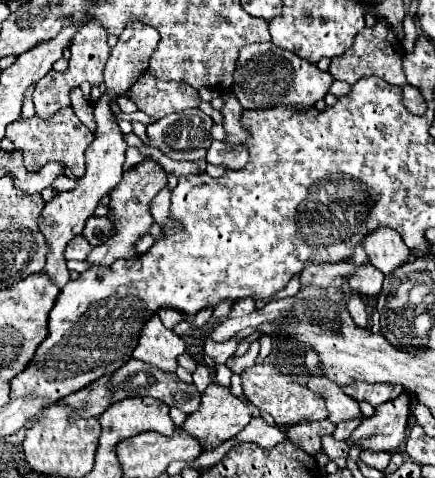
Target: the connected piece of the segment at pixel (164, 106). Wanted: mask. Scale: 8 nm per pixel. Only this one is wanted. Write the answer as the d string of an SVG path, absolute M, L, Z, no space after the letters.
M150 73L140 75L140 79L130 87L130 99L138 105L140 111L148 113L154 119L170 113L180 113L202 103L198 91L190 85L160 81Z

